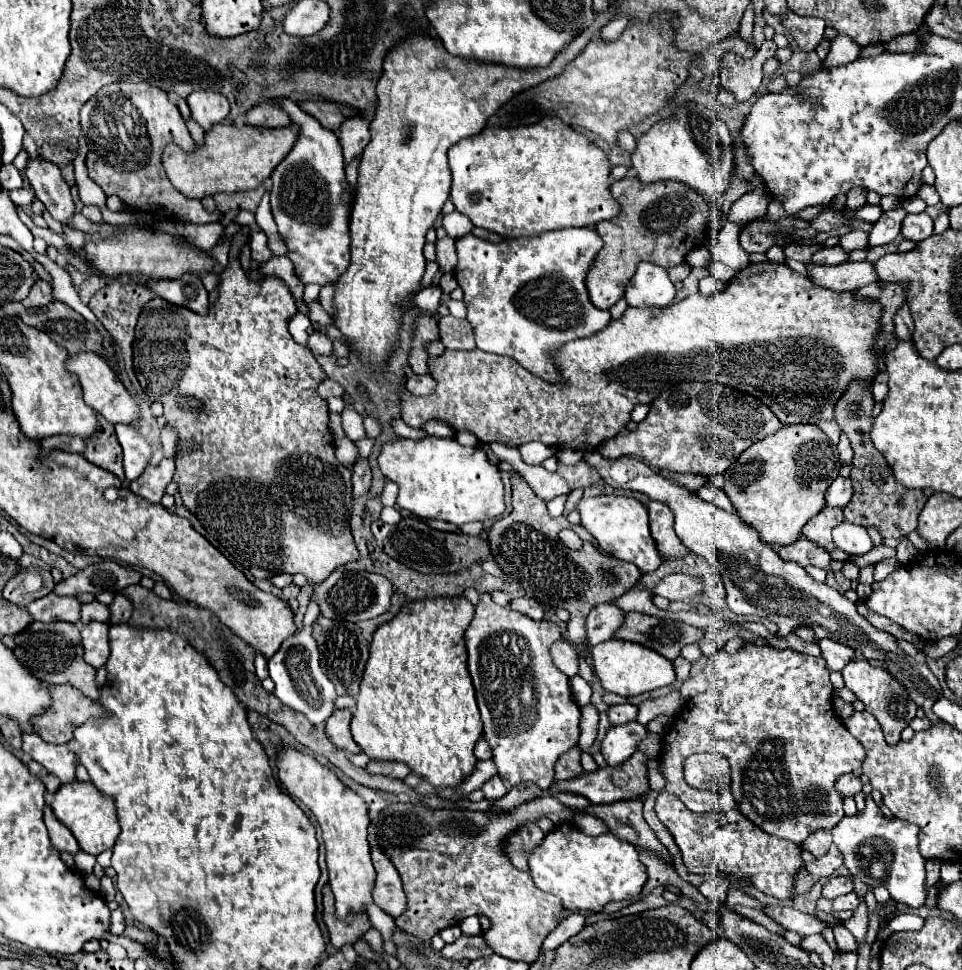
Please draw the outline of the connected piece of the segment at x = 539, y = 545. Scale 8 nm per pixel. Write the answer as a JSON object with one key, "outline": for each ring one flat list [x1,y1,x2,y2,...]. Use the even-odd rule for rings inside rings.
{"outline":[[512,476,512,512,492,524,488,530,488,544,490,552,500,566,500,570,516,578,518,584,534,594,536,600,552,606,552,608,564,608,570,612,568,620,568,640,578,648,580,656,586,656,584,652,588,650,588,640,586,640,586,616,588,612,600,604,600,602,614,602,618,596,628,592,642,576,642,572,630,564,622,562,610,554,604,554,596,544,592,534,582,526,574,526,574,532,584,540,582,550,568,550,560,544,558,532,560,532,560,522,564,518,550,518,546,510,546,502,540,500,532,488,526,484,524,478],[602,570,610,570,618,576,616,584,608,584,606,580,600,580]]}

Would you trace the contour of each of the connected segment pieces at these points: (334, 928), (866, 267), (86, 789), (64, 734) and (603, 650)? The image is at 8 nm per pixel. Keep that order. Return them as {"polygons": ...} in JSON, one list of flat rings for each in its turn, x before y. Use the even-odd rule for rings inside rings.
{"polygons":[[[326,884,324,890,324,912,322,912,322,918,328,926,328,932,330,932,330,942,336,946,336,948,342,948,344,944,354,944,358,938,362,938,362,934,370,928,370,920,366,916,366,912,360,912,356,916,350,916,348,920,340,920,336,916,336,908,334,908,334,894,330,890,330,886]],[[806,262,804,266,808,278,816,286,830,288,836,292,850,292,880,280,876,278,876,270,870,262,844,262,836,266,816,266,812,262]],[[80,782,74,784,62,784,60,790,54,794,50,802,56,818,70,828,70,832,76,836,80,848,88,854,98,856,104,850,110,850,120,834,120,826,116,820,116,806,110,796,104,796,92,782]],[[52,686,52,706,32,720,34,732,42,740,52,744,66,744,74,738,76,726,88,718,104,716,104,708,98,702,86,698,72,686]],[[616,638,608,642,600,642,596,648,592,648,592,664,596,676,600,678,602,688,606,692,616,692,626,698,656,690,660,686,670,686,676,680,676,672,670,660,664,660,664,656,652,652,650,648,626,640,616,640]]]}

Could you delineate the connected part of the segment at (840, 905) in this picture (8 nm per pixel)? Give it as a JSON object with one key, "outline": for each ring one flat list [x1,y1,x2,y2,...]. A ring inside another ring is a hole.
{"outline":[[848,892,844,896,838,896,834,900,834,910,856,910,858,908,858,896,856,892]]}

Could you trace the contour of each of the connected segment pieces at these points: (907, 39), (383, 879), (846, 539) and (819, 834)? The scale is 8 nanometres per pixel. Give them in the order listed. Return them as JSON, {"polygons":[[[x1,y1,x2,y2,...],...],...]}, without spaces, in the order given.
{"polygons":[[[908,34,908,36,896,36,894,40,884,44,888,52,912,52,914,48,920,46,918,36,916,34]],[[372,846,372,864,376,868,372,898,384,912,388,912,392,918,398,918,406,910,406,894,402,890,400,874,390,864,388,856,384,856,384,852,380,852,376,846]],[[842,522,834,528,832,532,834,542,840,550,848,552,848,554,866,554,874,548,872,538,868,536,864,526,852,524,852,522]],[[816,830,812,832,812,836,808,836,808,840,804,840,804,848,812,852,816,858,824,856,830,844,832,844,832,834,828,830]]]}

